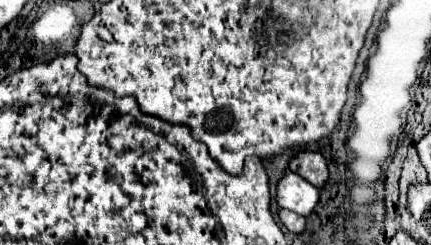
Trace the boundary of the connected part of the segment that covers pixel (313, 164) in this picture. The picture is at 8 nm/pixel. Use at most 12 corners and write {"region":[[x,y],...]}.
{"region":[[299,152],[291,172],[323,188],[329,180],[327,162],[319,152]]}

